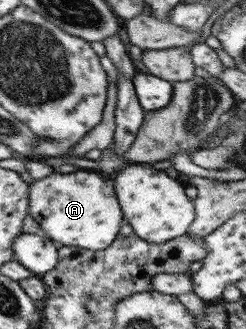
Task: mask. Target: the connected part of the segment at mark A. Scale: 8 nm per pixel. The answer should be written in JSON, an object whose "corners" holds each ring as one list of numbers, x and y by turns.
{"corners":[[53,169,47,176,27,184,28,215,58,248,73,247,99,251,115,239,123,221,120,205,115,201,113,186,107,187,105,179,95,171,57,173]]}

